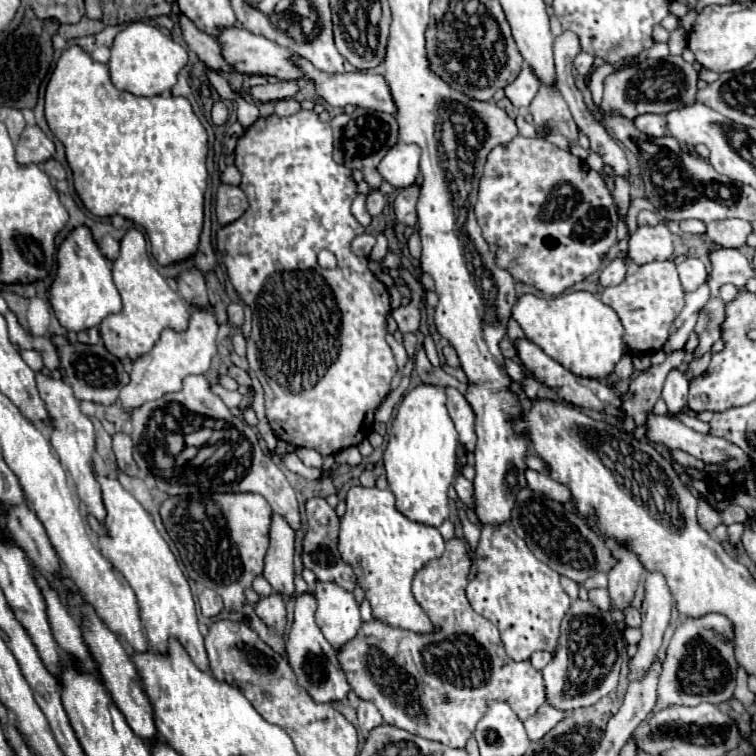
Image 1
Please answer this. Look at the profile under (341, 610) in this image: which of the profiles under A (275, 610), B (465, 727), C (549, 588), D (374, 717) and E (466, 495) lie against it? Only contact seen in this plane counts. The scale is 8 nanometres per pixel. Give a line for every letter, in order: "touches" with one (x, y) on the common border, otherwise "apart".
A: apart
B: touches (352, 638)
C: apart
D: apart
E: apart

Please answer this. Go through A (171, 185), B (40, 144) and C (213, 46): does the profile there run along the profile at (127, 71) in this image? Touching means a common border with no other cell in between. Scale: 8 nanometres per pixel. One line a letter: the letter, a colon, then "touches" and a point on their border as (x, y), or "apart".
A: touches (129, 91)
B: apart
C: touches (186, 46)

